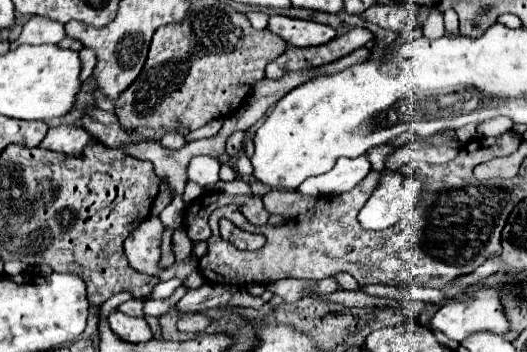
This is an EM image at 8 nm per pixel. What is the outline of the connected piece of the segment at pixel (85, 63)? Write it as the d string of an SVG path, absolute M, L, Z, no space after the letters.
M82 48L82 50L80 50L80 62L82 62L80 80L84 82L84 80L92 74L92 70L94 70L94 64L96 64L96 54L94 54L92 50L88 50L88 48Z

